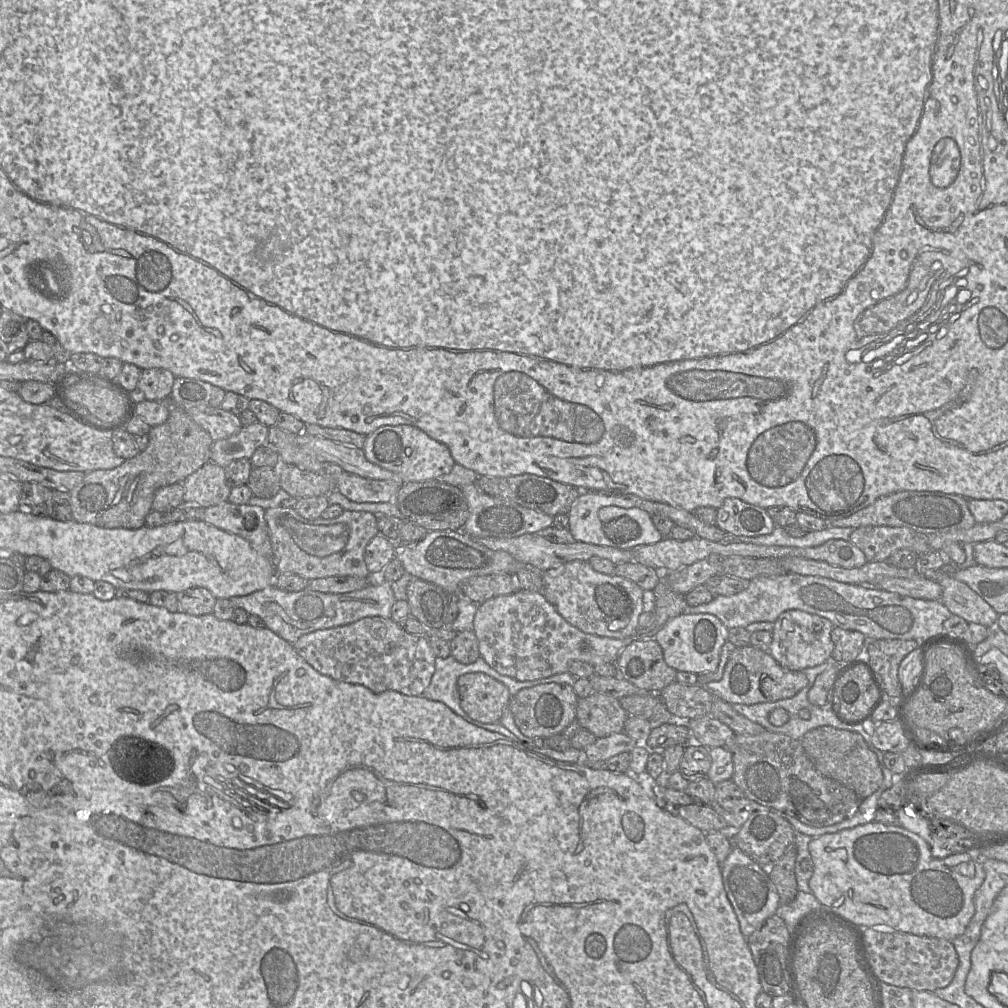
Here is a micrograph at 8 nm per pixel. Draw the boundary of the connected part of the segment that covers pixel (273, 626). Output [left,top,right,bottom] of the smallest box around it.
[230,572,417,645]

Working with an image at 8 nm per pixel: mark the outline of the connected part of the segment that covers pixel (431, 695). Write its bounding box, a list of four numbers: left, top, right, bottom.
[422,655,578,724]

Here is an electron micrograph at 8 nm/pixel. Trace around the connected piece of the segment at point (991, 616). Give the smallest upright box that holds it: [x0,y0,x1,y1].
[933,570,999,627]

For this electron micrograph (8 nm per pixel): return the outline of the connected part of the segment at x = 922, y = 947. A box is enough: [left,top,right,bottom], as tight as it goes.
[864,927,959,992]

